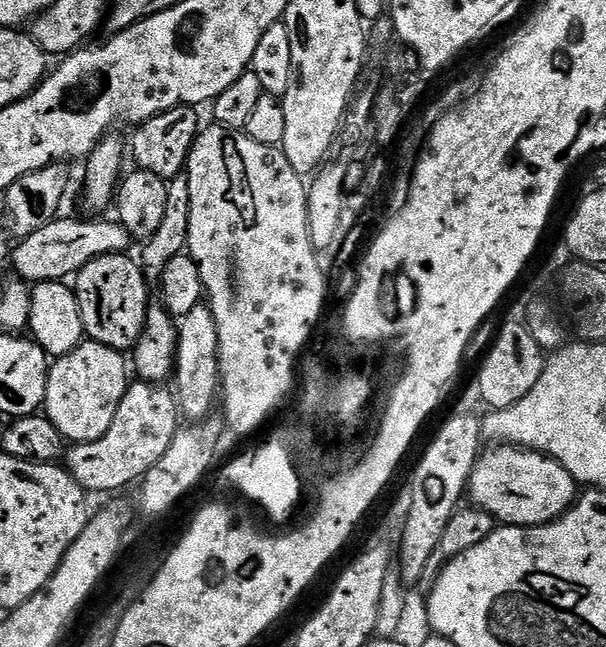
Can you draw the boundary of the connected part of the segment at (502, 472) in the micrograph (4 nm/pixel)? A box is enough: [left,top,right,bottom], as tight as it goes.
[466,444,578,528]

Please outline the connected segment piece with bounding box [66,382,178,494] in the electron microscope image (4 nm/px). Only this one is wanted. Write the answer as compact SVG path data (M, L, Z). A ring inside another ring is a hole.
M132 382L129 383L126 394L114 414L114 422L110 422L110 430L102 438L85 444L73 443L67 449L66 467L72 477L80 483L85 493L92 492L116 492L119 488L128 488L144 479L149 470L156 465L170 448L170 442L174 440L178 431L176 425L178 417L178 401L171 391L168 392L156 382Z

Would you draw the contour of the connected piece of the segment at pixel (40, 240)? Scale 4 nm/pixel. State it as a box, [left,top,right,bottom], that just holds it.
[12,218,130,282]

